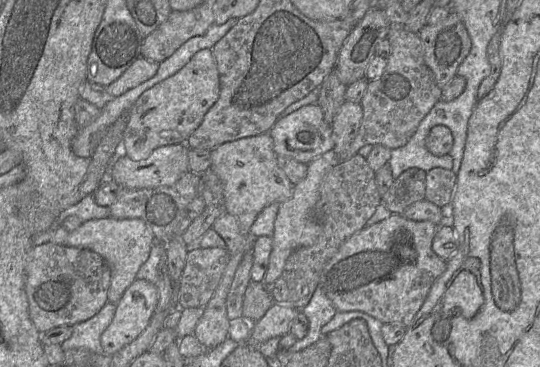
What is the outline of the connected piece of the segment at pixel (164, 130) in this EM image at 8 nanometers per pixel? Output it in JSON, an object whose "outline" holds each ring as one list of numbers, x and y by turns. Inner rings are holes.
{"outline":[[202,49,196,52,193,55,193,57,190,59,190,61,183,68,181,68,177,73,157,83,153,87,147,89,139,96,139,98,137,99,137,101,134,103,134,105,131,107,131,109,129,110,127,114,127,122,126,122,126,126,123,132,122,142,120,145,121,153,125,154,126,156,128,156,130,159,134,161,140,161,140,160,147,159,151,155,151,153,159,147,166,146,166,145,185,144,188,137,201,124,205,114,218,100,219,91,220,91,219,73,218,73,218,69,217,69,216,62,214,60,212,51,211,49]]}

